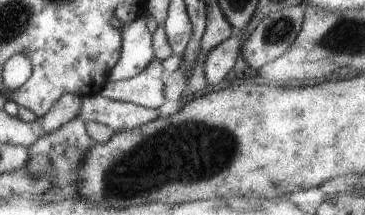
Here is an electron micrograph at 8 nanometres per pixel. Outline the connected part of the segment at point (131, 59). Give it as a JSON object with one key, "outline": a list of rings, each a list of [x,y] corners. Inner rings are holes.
{"outline":[[[139,16],[122,28],[120,55],[118,61],[107,75],[107,83],[122,81],[139,74],[153,60],[153,52],[152,36],[146,28],[146,18]]]}

